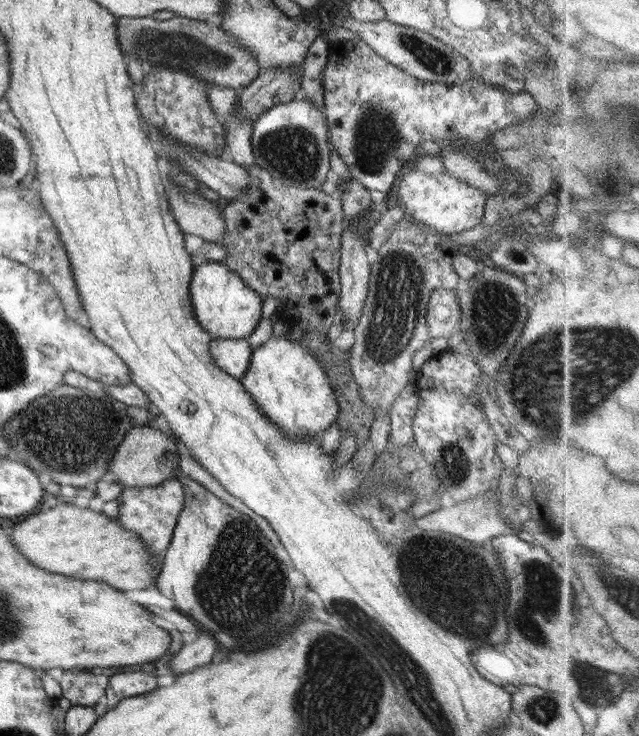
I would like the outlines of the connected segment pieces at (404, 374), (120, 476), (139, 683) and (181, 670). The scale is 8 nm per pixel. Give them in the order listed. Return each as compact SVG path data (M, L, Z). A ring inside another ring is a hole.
M393 230L386 242L377 250L377 257L371 261L369 287L364 311L354 329L356 342L349 350L350 369L360 385L364 403L374 409L374 414L381 410L390 412L392 401L408 385L408 372L412 370L412 358L418 350L430 343L430 333L426 324L427 304L432 293L440 289L457 289L459 277L454 271L452 260L462 248L452 243L448 235L436 233L433 230L416 232L410 230Z
M148 424L133 425L114 450L114 458L110 458L110 464L106 466L108 473L114 473L122 487L158 486L170 478L176 479L174 472L179 468L176 440L174 434L162 433Z
M124 672L109 677L105 696L107 708L114 708L123 698L140 696L158 688L154 674L146 672Z
M201 630L197 640L183 645L173 656L170 667L175 672L175 676L188 674L218 659L214 654L218 648L220 648L218 639L214 638L212 633Z

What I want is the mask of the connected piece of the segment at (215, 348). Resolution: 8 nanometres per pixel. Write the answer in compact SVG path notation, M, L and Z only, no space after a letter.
M214 339L209 342L212 360L228 375L240 379L250 368L253 349L246 339Z

